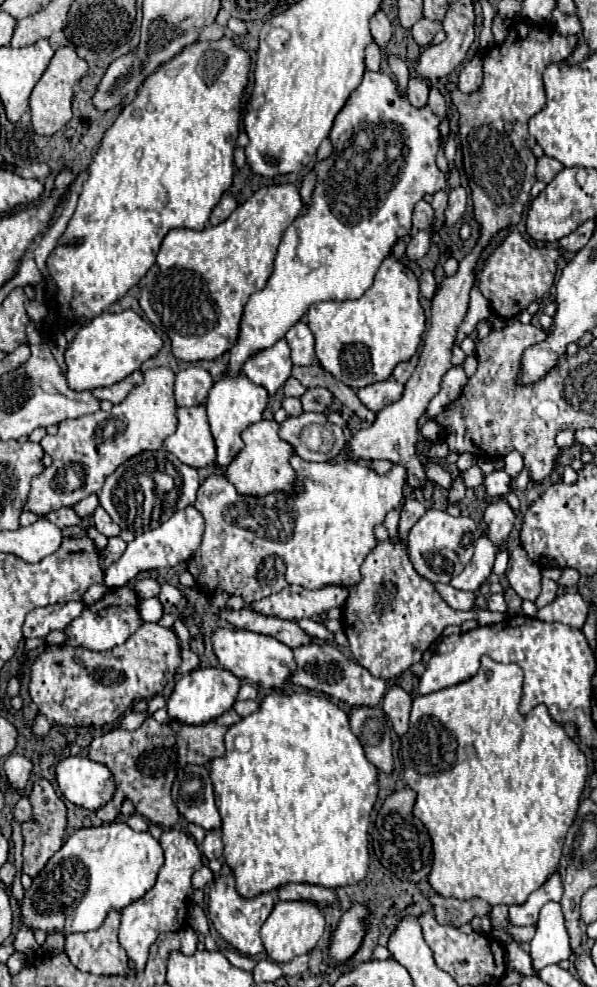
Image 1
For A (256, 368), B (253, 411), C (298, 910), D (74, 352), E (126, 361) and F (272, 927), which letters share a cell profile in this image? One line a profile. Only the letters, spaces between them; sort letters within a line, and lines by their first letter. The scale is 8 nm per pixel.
A
B
C F
D E

